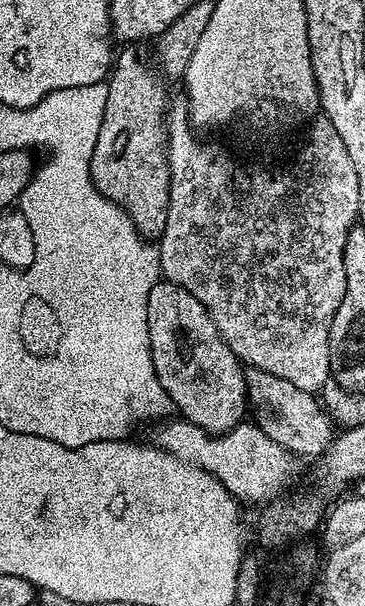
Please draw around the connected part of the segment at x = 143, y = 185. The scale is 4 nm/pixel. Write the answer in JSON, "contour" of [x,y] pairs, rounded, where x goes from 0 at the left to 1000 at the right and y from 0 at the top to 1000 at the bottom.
{"contour":[[[351,74],[315,92],[290,145],[296,160],[285,173],[285,200],[263,226],[263,246],[252,246],[247,290],[263,312],[296,332],[351,351],[362,371],[392,394],[441,396],[449,371],[460,371],[466,343],[466,267],[455,257],[455,170],[458,132],[408,96],[389,97],[378,78]]]}

